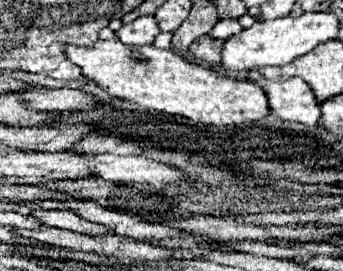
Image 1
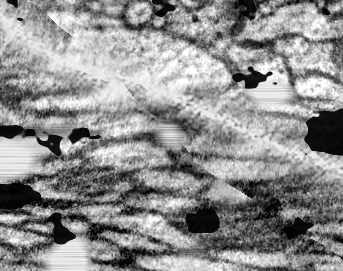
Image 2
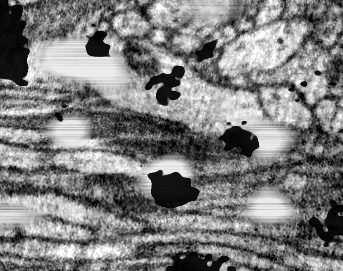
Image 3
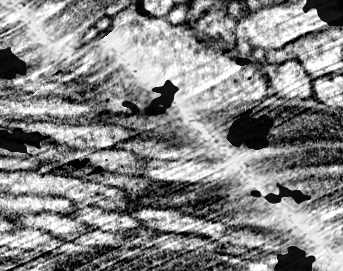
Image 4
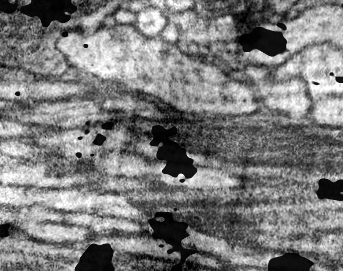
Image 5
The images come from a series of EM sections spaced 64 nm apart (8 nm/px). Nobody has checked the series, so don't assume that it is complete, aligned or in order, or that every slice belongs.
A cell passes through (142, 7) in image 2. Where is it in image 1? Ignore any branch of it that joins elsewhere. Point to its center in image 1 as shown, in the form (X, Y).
(143, 31)

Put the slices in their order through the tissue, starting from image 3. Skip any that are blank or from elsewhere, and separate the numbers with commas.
3, 1, 4, 5, 2

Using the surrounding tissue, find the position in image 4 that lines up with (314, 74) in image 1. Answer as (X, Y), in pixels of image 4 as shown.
(309, 59)

